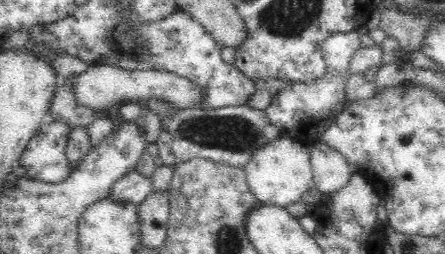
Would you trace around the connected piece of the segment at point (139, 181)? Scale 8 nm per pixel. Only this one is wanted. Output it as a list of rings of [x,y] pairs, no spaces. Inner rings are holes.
[[[131,170],[111,187],[107,197],[115,202],[130,202],[139,206],[152,193],[151,182],[151,178]]]

